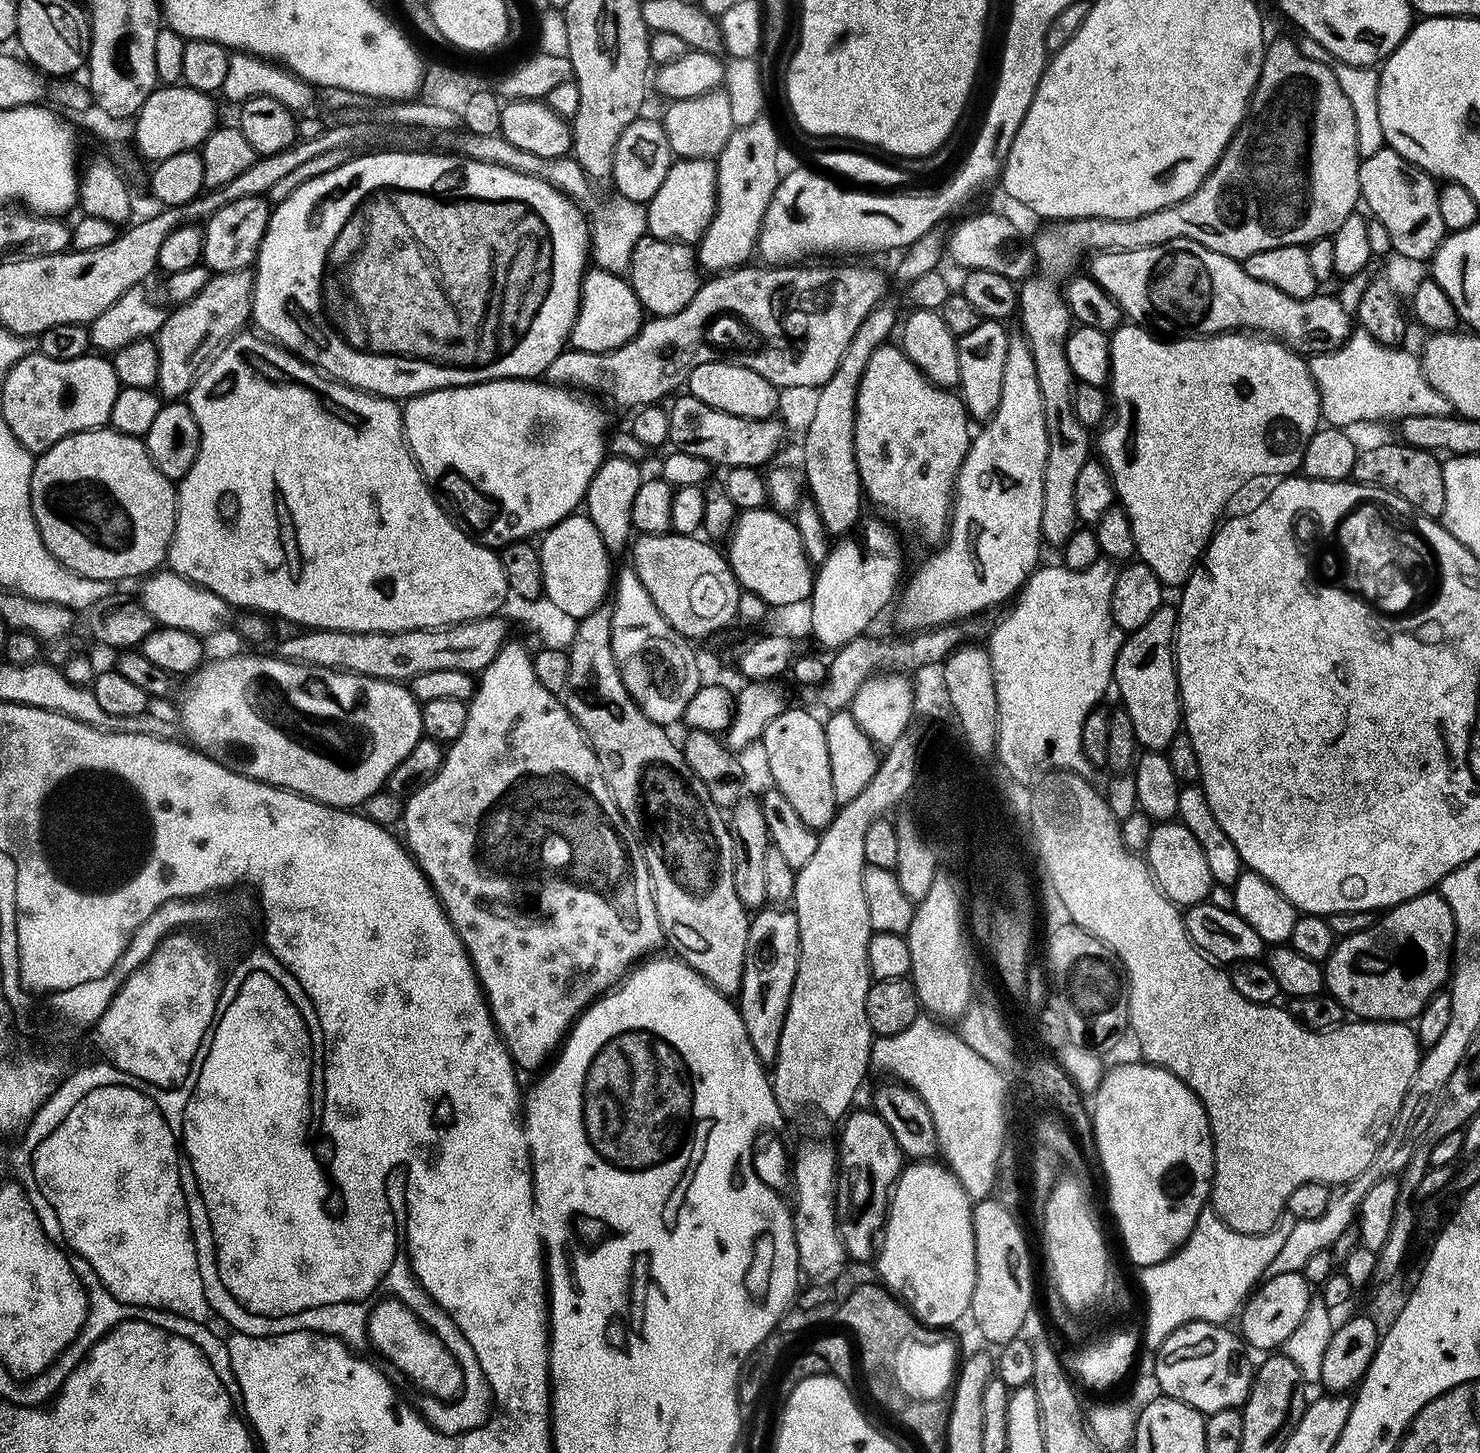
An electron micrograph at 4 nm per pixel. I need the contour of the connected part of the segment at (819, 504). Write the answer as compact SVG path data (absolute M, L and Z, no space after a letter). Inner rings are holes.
M881 302L874 310L870 310L870 314L862 322L862 326L858 326L854 338L850 338L850 346L846 346L846 354L842 354L842 362L838 362L838 370L834 370L831 378L820 385L814 419L811 420L809 429L802 437L805 450L802 476L804 474L808 479L807 495L815 504L822 526L828 536L832 538L840 538L851 533L851 528L855 529L861 519L862 489L854 446L856 391L860 388L860 379L874 350L885 345L887 340L884 339L891 334L892 327L894 327L894 332L897 324L898 316L896 320L896 312L888 305L888 302Z

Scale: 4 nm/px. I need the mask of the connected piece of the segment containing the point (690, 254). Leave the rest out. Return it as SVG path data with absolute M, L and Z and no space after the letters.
M646 234L640 239L638 246L634 246L626 279L632 285L645 313L653 317L678 314L686 310L686 306L690 306L690 298L698 294L702 283L702 268L697 263L697 249L678 240L659 240L654 235Z

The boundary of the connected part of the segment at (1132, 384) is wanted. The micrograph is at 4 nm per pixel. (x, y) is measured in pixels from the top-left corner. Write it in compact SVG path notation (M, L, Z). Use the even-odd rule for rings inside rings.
M1124 322L1111 333L1108 342L1110 350L1108 384L1110 385L1110 404L1113 409L1116 407L1116 413L1113 411L1107 423L1099 429L1100 437L1097 440L1095 437L1094 448L1095 451L1096 448L1100 451L1099 459L1108 469L1109 478L1115 488L1115 499L1129 518L1130 530L1133 532L1136 547L1135 555L1139 563L1150 566L1150 570L1154 570L1161 585L1169 589L1170 587L1179 589L1200 563L1200 558L1204 555L1208 543L1212 540L1212 534L1218 527L1218 521L1225 515L1223 512L1228 499L1232 495L1234 497L1237 495L1238 489L1243 486L1245 477L1265 472L1275 478L1287 478L1303 465L1306 446L1322 424L1320 395L1312 377L1312 371L1308 368L1308 360L1301 353L1292 351L1287 344L1282 344L1279 340L1269 338L1267 335L1233 330L1207 336L1161 338L1159 335L1151 336L1148 332L1151 331L1147 327Z

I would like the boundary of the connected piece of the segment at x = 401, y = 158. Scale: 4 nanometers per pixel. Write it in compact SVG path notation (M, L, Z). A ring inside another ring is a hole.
M376 152L373 156L357 155L344 165L338 166L337 169L330 170L329 173L310 178L305 184L298 186L288 198L277 203L271 209L268 228L261 239L260 249L254 263L252 320L254 324L257 324L255 327L280 347L288 349L289 352L305 360L307 364L313 364L325 376L330 376L332 379L340 381L341 384L349 384L351 388L359 388L362 392L371 392L374 396L386 396L389 400L397 402L404 402L411 397L422 395L423 392L433 392L439 388L461 388L463 384L484 384L487 380L543 377L548 371L550 362L554 362L554 358L558 358L558 354L565 351L580 309L580 287L584 281L586 265L590 260L589 221L584 221L584 216L580 213L579 206L576 205L579 203L573 202L560 189L551 187L547 180L526 173L518 173L513 169L504 168L502 165L488 164L486 161L468 160L466 157L455 154L444 155L446 156L439 156L436 152Z

